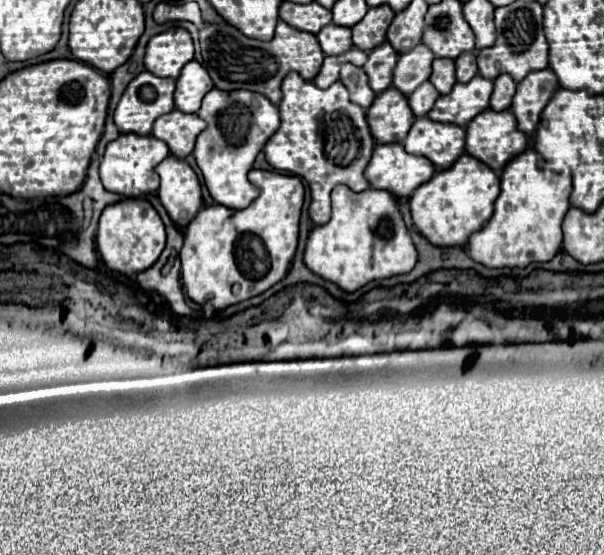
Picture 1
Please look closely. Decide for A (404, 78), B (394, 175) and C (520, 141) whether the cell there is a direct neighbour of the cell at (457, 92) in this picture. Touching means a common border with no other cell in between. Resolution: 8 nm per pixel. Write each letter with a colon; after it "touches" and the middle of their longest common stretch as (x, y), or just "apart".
A: apart
B: apart
C: touches (475, 116)

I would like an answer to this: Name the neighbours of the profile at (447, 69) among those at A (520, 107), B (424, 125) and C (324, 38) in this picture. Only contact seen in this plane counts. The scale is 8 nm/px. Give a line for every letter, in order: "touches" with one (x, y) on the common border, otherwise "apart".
A: apart
B: apart
C: apart

